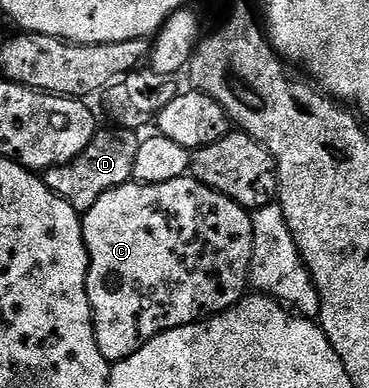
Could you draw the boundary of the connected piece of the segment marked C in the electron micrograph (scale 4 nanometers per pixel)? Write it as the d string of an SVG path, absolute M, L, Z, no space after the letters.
M188 175L169 179L169 183L157 183L156 185L128 183L113 191L105 191L105 195L101 195L101 199L97 199L97 203L93 203L93 207L89 207L89 211L82 214L81 220L87 248L87 294L91 304L91 316L95 323L95 338L101 355L105 355L108 363L123 361L141 347L145 347L149 339L165 331L192 325L195 321L204 321L206 317L214 317L216 313L223 313L229 307L242 301L248 292L251 260L253 259L251 213L241 208L233 199L221 195L215 189L210 189L204 181L199 181L196 177Z

